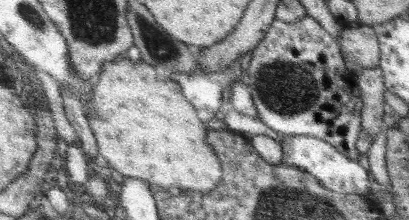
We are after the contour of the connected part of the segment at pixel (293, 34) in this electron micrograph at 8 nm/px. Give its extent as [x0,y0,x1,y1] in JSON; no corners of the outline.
[247,17,362,159]

